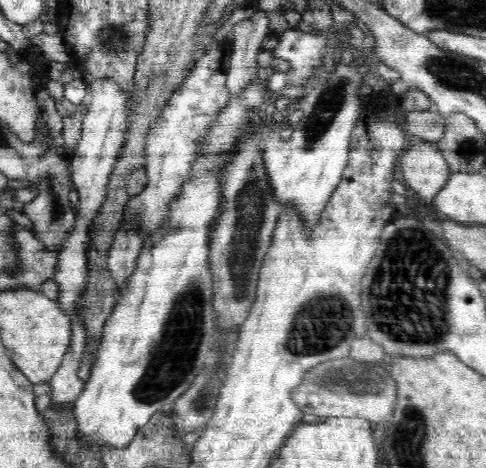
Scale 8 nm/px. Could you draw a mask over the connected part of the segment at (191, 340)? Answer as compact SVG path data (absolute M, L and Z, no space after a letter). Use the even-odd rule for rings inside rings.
M331 1L331 12L333 15L333 20L335 20L335 24L326 32L303 32L300 29L288 29L282 35L278 36L278 46L272 51L272 54L276 58L282 58L282 60L287 60L289 65L291 66L291 73L282 73L276 71L268 80L266 78L260 80L258 77L258 72L256 72L256 76L254 76L254 80L252 80L252 84L248 84L240 94L230 94L231 100L229 104L214 118L214 122L212 122L212 126L210 126L210 130L208 130L208 134L206 134L206 140L204 140L204 146L196 152L196 162L192 164L192 172L190 172L190 178L184 182L184 186L182 186L182 190L180 190L180 194L178 194L178 198L176 200L172 200L170 202L170 210L168 210L168 220L164 220L164 224L152 234L152 236L148 236L146 241L144 241L143 248L140 254L138 254L138 260L136 260L136 268L134 268L134 274L132 274L132 278L128 280L128 288L124 288L124 292L120 293L120 300L116 302L116 306L114 306L114 310L112 310L112 314L108 316L108 320L106 320L106 324L104 324L102 336L101 336L101 343L100 348L97 350L95 354L95 362L92 365L91 372L89 375L88 380L85 382L85 386L80 392L80 396L76 399L76 402L73 406L73 413L78 423L77 433L79 436L79 440L83 440L84 443L88 443L88 445L98 445L98 447L110 447L110 449L124 449L127 448L134 440L134 436L136 436L136 432L140 430L143 426L148 424L148 421L156 416L156 415L166 415L168 414L172 408L173 404L176 402L176 399L179 399L187 390L188 387L191 386L192 381L200 374L200 371L210 363L216 363L216 351L214 351L214 342L218 340L218 330L216 327L217 322L217 314L213 311L213 304L212 304L212 297L213 297L213 286L212 286L212 277L211 277L211 268L209 268L209 260L208 255L210 253L210 245L208 245L209 241L209 230L217 217L217 214L221 211L221 192L219 189L219 178L221 177L221 172L225 167L225 162L229 157L229 154L233 151L233 148L237 145L237 142L241 139L242 135L249 133L253 126L251 126L251 116L252 114L258 114L258 110L260 109L262 103L264 102L264 94L267 90L272 92L278 92L278 90L284 91L286 88L286 82L292 78L300 78L303 79L305 82L303 84L306 85L305 90L308 90L317 80L316 77L317 70L320 66L323 65L323 58L330 53L338 53L341 54L342 48L347 48L347 50L352 50L350 40L352 37L349 34L348 26L346 24L354 24L355 15L354 13L350 13L350 11L336 5L334 1ZM334 27L343 27L345 29L345 35L341 36L340 34L336 34L332 31Z

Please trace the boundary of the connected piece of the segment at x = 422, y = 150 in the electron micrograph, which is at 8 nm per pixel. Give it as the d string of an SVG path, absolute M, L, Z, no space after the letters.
M409 143L400 156L397 174L407 187L428 204L444 188L451 170L435 143Z

